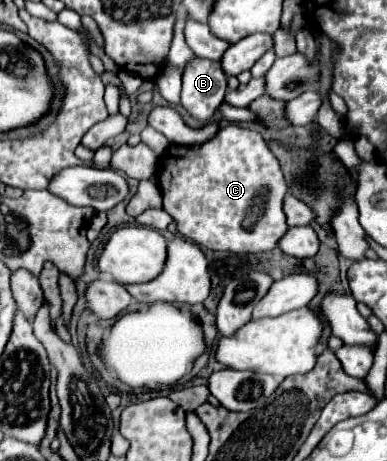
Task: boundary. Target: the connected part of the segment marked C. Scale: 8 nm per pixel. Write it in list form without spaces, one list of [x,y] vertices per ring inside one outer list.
[[[231,123],[201,145],[171,143],[159,157],[157,179],[163,195],[163,209],[175,219],[177,231],[201,247],[233,253],[263,253],[273,249],[289,229],[283,213],[283,197],[287,193],[283,171],[263,135],[253,129]]]

